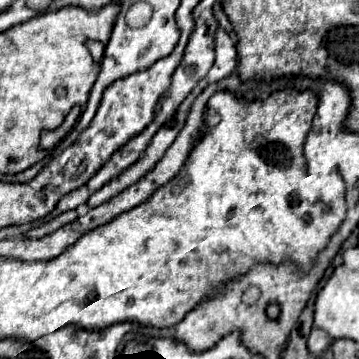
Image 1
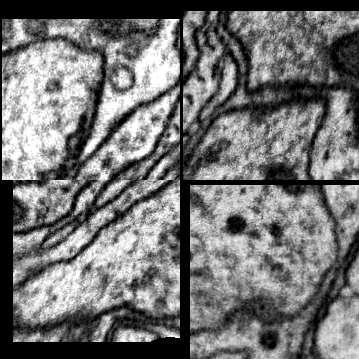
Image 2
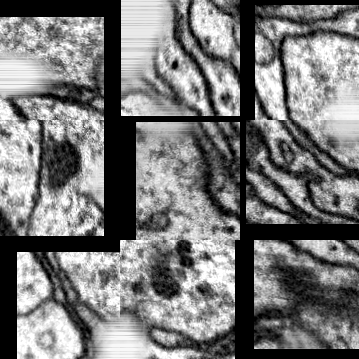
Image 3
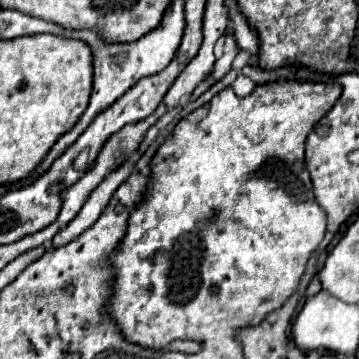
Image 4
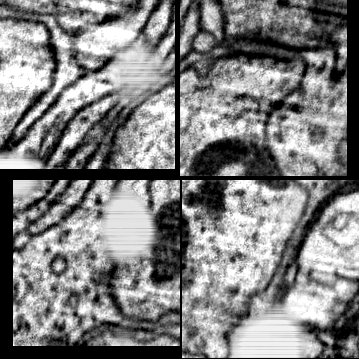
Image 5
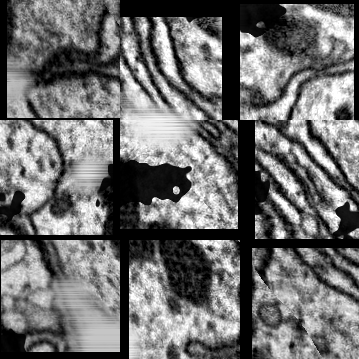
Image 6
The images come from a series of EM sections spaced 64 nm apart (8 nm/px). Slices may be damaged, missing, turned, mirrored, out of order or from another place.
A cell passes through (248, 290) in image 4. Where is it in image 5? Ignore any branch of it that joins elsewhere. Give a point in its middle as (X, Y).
(202, 207)

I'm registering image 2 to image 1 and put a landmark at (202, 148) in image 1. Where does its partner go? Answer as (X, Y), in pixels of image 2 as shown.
(203, 173)

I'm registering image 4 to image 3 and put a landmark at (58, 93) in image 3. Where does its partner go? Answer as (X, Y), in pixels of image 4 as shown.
(285, 83)

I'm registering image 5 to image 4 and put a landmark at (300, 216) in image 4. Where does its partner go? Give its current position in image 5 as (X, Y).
(277, 200)

